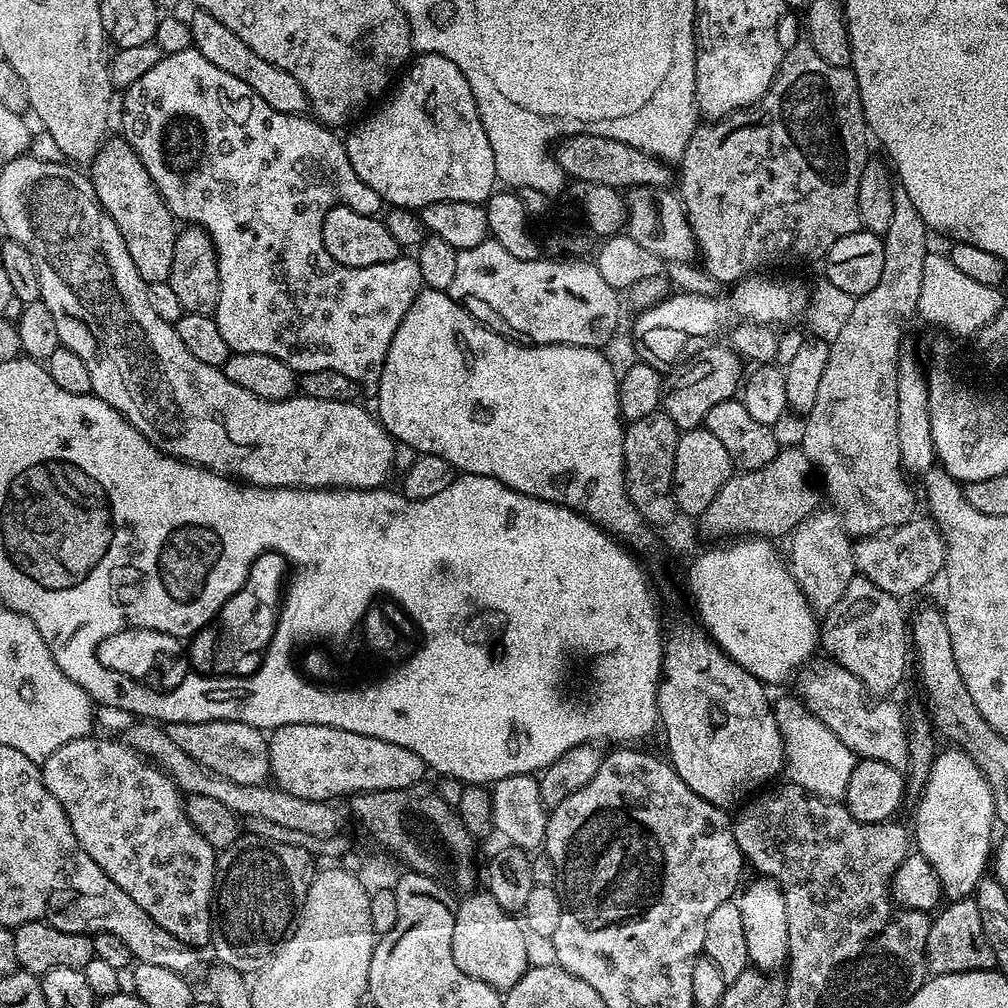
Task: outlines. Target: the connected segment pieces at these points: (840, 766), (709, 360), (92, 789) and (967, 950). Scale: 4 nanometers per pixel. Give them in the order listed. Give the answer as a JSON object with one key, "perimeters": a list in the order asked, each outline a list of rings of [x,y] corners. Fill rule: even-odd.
{"perimeters":[[[[784,696],[774,704],[778,730],[784,739],[787,779],[797,788],[805,788],[814,796],[839,801],[850,782],[858,757],[816,715],[809,712],[797,697],[796,700],[792,696]]],[[[715,344],[701,348],[695,359],[687,365],[689,368],[673,384],[671,381],[667,385],[662,397],[662,411],[681,430],[701,427],[706,414],[710,414],[710,410],[714,410],[714,406],[718,406],[718,402],[733,399],[741,391],[741,357],[732,348],[723,348],[722,345]]],[[[89,734],[77,740],[71,740],[66,742],[66,746],[62,746],[58,750],[54,750],[54,754],[50,754],[50,758],[46,758],[42,765],[45,786],[50,790],[50,794],[54,794],[54,798],[58,798],[58,802],[68,816],[70,826],[74,830],[81,848],[86,850],[86,854],[90,854],[90,858],[94,858],[94,862],[98,862],[100,869],[115,884],[122,886],[122,890],[126,890],[126,894],[130,894],[130,898],[134,898],[134,902],[138,902],[138,906],[142,906],[142,910],[146,910],[146,914],[150,914],[150,918],[154,918],[154,922],[158,922],[158,926],[170,930],[170,934],[174,934],[174,938],[178,938],[183,944],[207,945],[212,938],[212,925],[214,923],[217,850],[212,848],[210,843],[206,842],[206,838],[188,821],[182,793],[163,770],[157,768],[151,760],[141,756],[139,752],[135,752],[127,743],[115,744],[112,741],[115,739],[100,738],[104,740],[95,740],[94,737],[95,735]]],[[[965,898],[945,903],[935,913],[930,926],[930,938],[926,942],[926,954],[928,955],[928,970],[932,976],[945,976],[959,972],[987,972],[996,968],[996,955],[990,946],[990,937],[984,929],[982,914],[978,910],[975,899]]]]}

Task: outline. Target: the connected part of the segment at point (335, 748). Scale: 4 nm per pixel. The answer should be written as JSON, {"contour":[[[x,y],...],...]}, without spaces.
{"contour":[[[291,724],[275,729],[268,741],[270,776],[275,787],[298,798],[335,801],[335,796],[351,797],[358,792],[381,792],[382,790],[402,790],[414,788],[421,783],[426,766],[414,750],[386,742],[382,738],[370,738],[366,734],[354,734],[350,730],[338,730],[334,726],[321,724]]]}

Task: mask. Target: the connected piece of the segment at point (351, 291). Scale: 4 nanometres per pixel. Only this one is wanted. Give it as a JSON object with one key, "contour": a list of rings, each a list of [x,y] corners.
{"contour":[[[195,47],[182,50],[178,54],[161,55],[158,63],[151,70],[146,70],[146,74],[138,78],[138,82],[123,89],[122,96],[124,96],[124,113],[121,114],[120,120],[124,123],[123,139],[127,140],[128,145],[136,151],[138,158],[142,158],[146,174],[154,178],[154,186],[158,186],[160,197],[167,202],[177,221],[187,222],[192,226],[203,226],[214,242],[220,279],[220,293],[214,319],[218,330],[222,330],[222,338],[226,338],[229,350],[246,354],[270,354],[270,358],[286,362],[286,366],[290,366],[297,374],[314,370],[338,370],[338,374],[354,378],[361,386],[379,385],[390,344],[394,342],[394,334],[402,320],[406,318],[410,306],[416,301],[416,295],[421,292],[422,281],[415,259],[412,258],[408,260],[397,258],[385,264],[365,268],[347,268],[334,262],[334,258],[330,258],[322,242],[322,222],[329,210],[342,207],[352,208],[356,212],[376,214],[379,213],[379,208],[382,208],[380,195],[370,190],[370,186],[366,186],[366,182],[362,182],[358,174],[354,174],[354,166],[350,166],[348,152],[344,149],[344,140],[336,137],[331,127],[307,115],[291,116],[274,110],[274,106],[270,106],[270,102],[263,100],[250,85],[242,82],[242,78],[234,78],[234,74],[218,70],[218,66],[214,66],[214,62],[208,61],[207,58],[202,58],[202,54],[197,52]]]}

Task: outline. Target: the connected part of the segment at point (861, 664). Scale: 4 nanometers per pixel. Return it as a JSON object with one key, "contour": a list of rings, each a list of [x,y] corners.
{"contour":[[[862,575],[852,577],[850,586],[846,594],[827,613],[826,619],[822,624],[822,648],[832,655],[831,659],[840,667],[850,670],[860,681],[864,683],[865,689],[873,697],[884,698],[892,692],[904,680],[904,671],[908,668],[908,656],[910,660],[910,624],[904,620],[904,612],[900,609],[901,601],[895,596],[886,594],[874,582],[870,582]]]}

